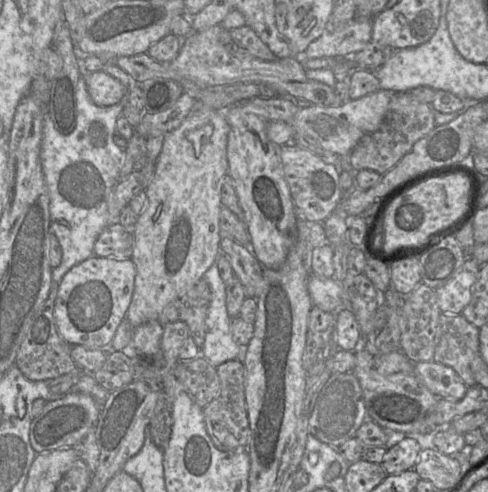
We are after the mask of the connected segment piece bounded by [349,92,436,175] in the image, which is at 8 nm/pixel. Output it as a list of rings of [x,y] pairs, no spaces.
[[[410,92],[393,93],[385,117],[374,132],[364,135],[349,154],[349,162],[354,171],[373,170],[381,175],[390,170],[417,142],[436,126],[433,108],[430,104],[417,100]]]

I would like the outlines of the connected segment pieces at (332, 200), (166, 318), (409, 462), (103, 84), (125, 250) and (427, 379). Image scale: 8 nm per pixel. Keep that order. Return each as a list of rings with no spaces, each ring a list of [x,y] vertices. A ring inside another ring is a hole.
[[[295,142],[281,146],[280,158],[297,219],[322,223],[342,200],[337,167],[325,163],[320,157]]]
[[[204,278],[199,279],[185,294],[171,301],[162,310],[157,321],[162,325],[183,321],[188,325],[190,337],[195,344],[201,349],[205,341],[206,326],[205,320],[211,303],[211,289]]]
[[[410,437],[396,439],[386,448],[381,466],[387,475],[397,475],[413,469],[422,449],[418,441]]]
[[[105,72],[85,73],[85,82],[91,100],[99,106],[118,103],[128,89],[118,80]]]
[[[113,223],[98,235],[94,244],[94,256],[117,260],[131,259],[133,246],[133,234],[127,232],[119,223]]]
[[[434,362],[414,363],[417,378],[438,398],[460,400],[468,387],[451,367]]]

